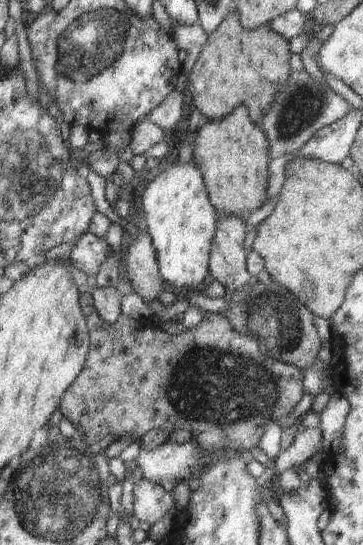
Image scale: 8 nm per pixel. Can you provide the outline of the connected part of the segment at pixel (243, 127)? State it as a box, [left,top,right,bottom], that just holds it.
[193,105,270,219]

